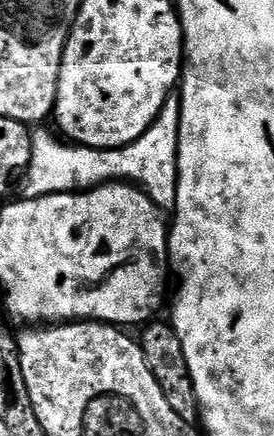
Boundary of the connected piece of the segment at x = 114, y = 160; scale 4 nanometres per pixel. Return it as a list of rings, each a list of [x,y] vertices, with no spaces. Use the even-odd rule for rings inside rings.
[[[178,108],[162,109],[159,118],[141,139],[120,149],[90,149],[84,145],[68,143],[43,128],[47,127],[36,128],[31,135],[31,168],[27,170],[22,182],[24,198],[41,199],[58,193],[85,193],[99,185],[130,183],[145,189],[157,208],[174,210],[179,182]]]

